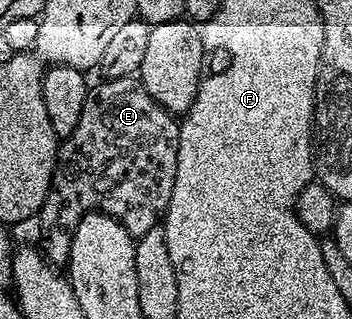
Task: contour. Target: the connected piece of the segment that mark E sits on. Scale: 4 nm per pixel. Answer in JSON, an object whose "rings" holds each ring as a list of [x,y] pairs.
{"rings":[[[137,76],[112,77],[99,80],[99,82],[99,85],[91,84],[87,88],[86,98],[84,99],[84,111],[80,111],[80,123],[76,127],[76,131],[72,131],[72,135],[65,138],[57,146],[54,158],[54,173],[50,176],[50,189],[46,192],[42,208],[37,212],[40,217],[40,223],[43,224],[42,240],[40,242],[42,255],[55,267],[65,266],[69,262],[70,248],[72,247],[72,239],[74,238],[76,227],[80,223],[80,219],[91,211],[101,211],[121,221],[122,225],[130,232],[131,237],[135,239],[143,237],[148,231],[159,228],[160,222],[166,216],[168,203],[172,199],[172,187],[176,183],[179,122],[176,120],[175,114],[168,112],[160,103],[156,103],[152,99],[152,95],[148,95],[148,91],[143,87],[141,80]]]}

